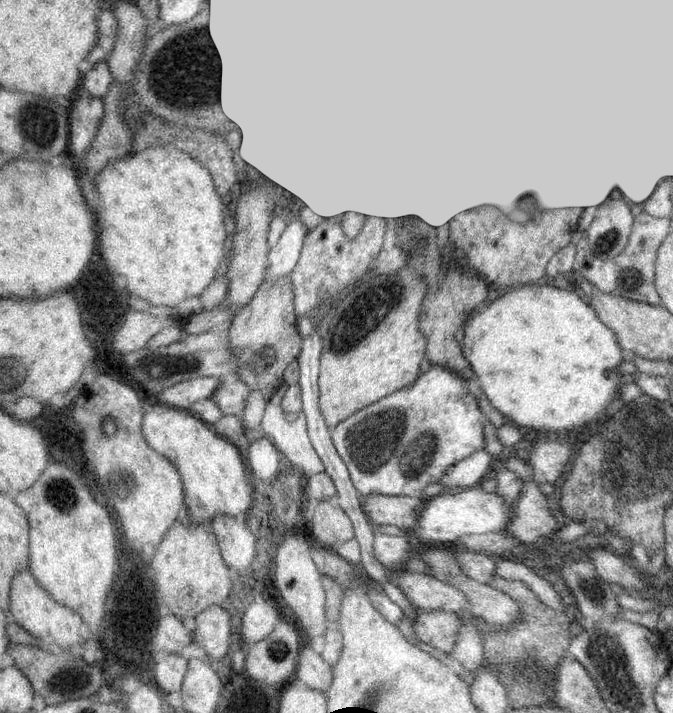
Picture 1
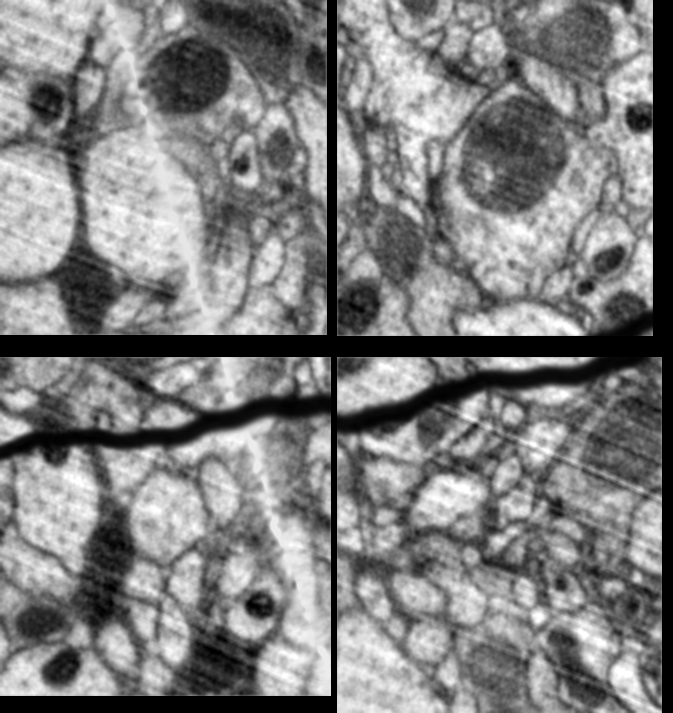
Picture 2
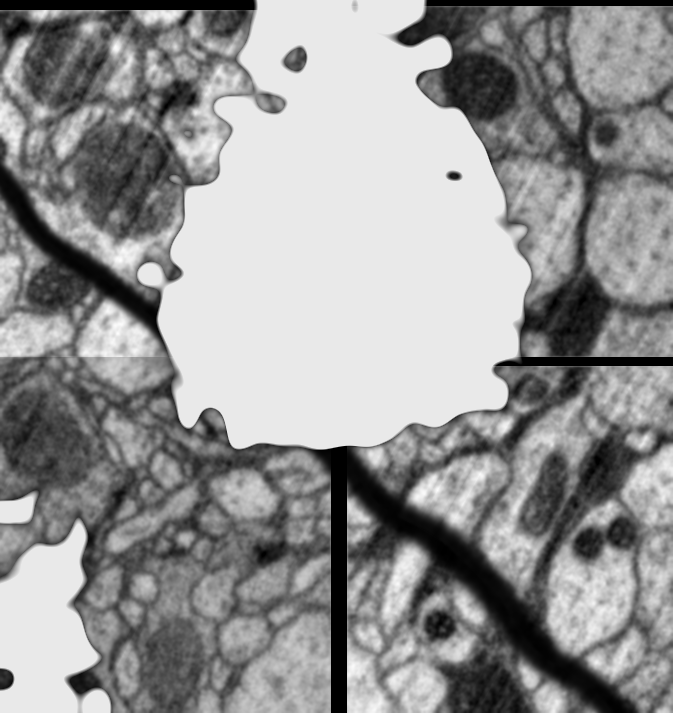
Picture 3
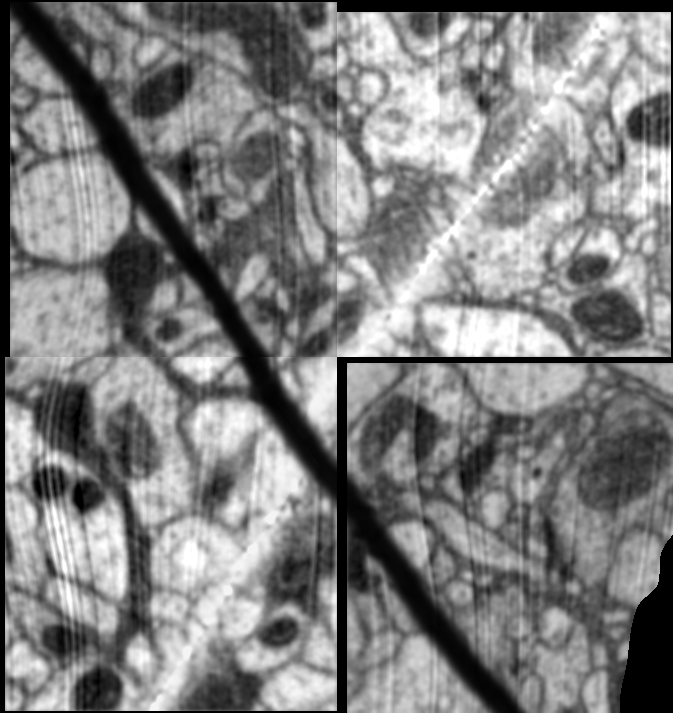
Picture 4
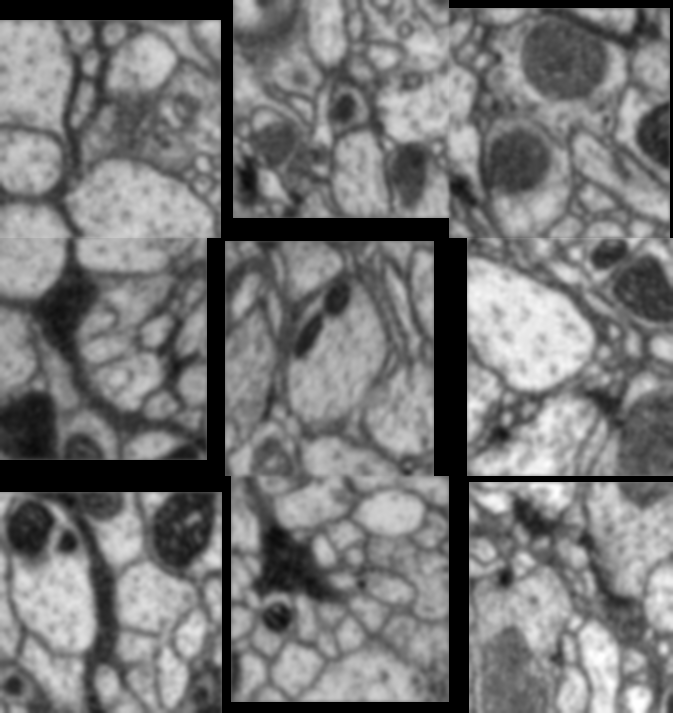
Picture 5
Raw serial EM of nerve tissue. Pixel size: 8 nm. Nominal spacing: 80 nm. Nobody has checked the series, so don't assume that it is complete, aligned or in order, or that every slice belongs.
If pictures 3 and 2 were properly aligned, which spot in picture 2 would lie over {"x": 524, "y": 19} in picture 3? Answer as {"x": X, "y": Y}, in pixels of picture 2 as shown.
{"x": 138, "y": 11}

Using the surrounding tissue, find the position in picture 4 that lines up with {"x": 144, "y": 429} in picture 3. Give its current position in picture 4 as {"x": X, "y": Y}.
{"x": 521, "y": 461}

